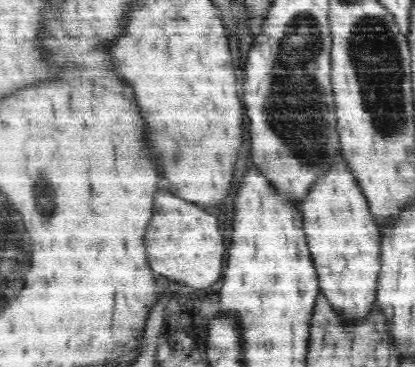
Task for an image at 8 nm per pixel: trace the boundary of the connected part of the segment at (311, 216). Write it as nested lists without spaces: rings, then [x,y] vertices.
[[[342,156],[336,159],[337,166],[328,170],[329,174],[321,178],[321,182],[313,186],[313,190],[309,189],[309,198],[305,198],[305,202],[299,207],[307,246],[317,269],[320,294],[325,295],[325,300],[329,301],[333,312],[341,316],[343,324],[349,325],[353,321],[364,320],[376,304],[376,282],[380,276],[380,240],[383,236],[369,212],[369,205],[361,187],[353,178],[349,165],[345,164],[346,160]]]

